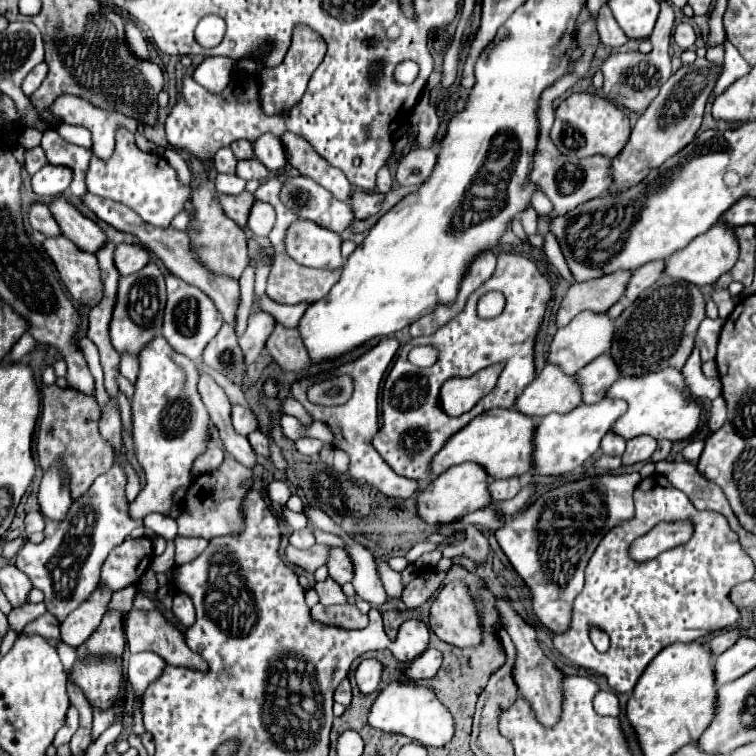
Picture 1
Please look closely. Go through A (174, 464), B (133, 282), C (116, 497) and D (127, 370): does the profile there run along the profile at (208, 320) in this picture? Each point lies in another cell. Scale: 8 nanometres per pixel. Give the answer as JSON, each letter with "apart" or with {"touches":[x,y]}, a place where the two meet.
{"A":{"touches":[177,351]},"B":{"touches":[166,302]},"C":"apart","D":"apart"}

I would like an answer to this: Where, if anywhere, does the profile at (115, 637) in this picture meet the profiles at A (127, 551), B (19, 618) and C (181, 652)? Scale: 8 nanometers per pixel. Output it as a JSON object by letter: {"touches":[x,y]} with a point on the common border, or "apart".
{"A":"apart","B":"apart","C":{"touches":[123,627]}}

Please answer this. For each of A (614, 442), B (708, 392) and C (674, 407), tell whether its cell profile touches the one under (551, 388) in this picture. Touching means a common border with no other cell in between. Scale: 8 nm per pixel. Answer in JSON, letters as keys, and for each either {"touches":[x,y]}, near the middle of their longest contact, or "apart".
{"A":"apart","B":"apart","C":"apart"}

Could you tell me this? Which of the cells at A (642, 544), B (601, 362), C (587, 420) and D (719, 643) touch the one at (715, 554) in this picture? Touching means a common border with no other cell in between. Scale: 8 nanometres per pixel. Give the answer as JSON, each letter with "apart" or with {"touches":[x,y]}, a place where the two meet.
{"A":{"touches":[660,552]},"B":"apart","C":"apart","D":{"touches":[718,631]}}

